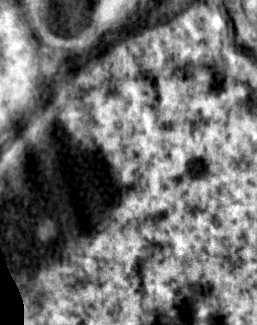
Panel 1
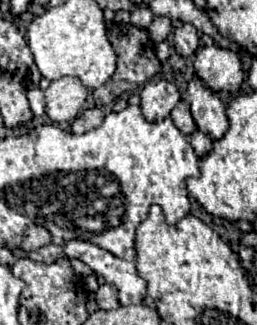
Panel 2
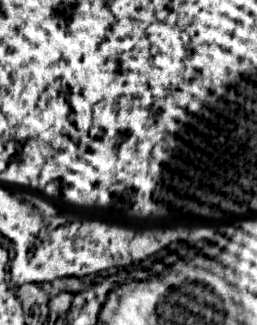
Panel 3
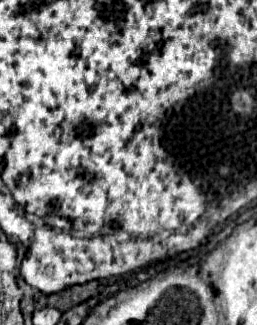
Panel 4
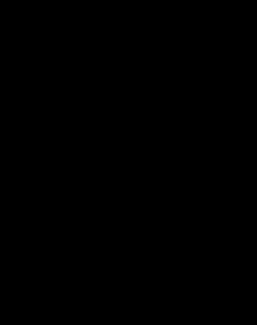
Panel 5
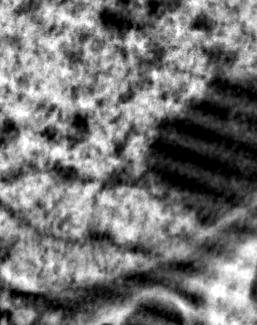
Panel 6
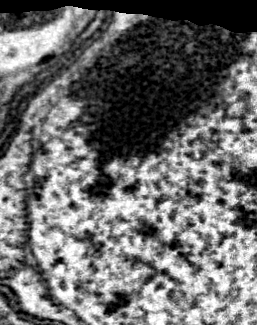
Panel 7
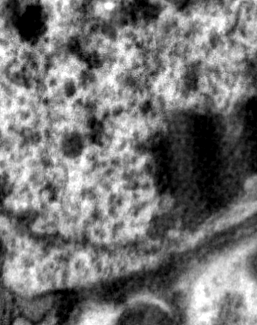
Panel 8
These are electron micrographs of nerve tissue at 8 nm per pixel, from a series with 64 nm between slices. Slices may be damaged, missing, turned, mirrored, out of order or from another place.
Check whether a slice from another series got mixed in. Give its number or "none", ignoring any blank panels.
2

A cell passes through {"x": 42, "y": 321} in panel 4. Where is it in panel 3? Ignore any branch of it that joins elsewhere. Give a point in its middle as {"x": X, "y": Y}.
{"x": 61, "y": 303}

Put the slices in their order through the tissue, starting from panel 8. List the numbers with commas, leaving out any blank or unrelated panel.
8, 1, 4, 6, 7, 3

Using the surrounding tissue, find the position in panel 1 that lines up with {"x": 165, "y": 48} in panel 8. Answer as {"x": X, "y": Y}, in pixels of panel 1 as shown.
{"x": 137, "y": 288}

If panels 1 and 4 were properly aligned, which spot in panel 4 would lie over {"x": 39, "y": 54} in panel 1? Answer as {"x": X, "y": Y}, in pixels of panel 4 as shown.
{"x": 211, "y": 274}

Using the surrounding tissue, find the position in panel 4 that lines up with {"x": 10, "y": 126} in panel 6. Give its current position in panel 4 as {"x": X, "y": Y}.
{"x": 16, "y": 130}

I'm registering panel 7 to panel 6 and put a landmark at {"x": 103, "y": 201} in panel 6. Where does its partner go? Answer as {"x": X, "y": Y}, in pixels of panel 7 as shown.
{"x": 75, "y": 194}

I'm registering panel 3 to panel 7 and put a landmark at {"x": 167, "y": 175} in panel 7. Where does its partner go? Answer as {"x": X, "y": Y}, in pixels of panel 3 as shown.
{"x": 142, "y": 123}

